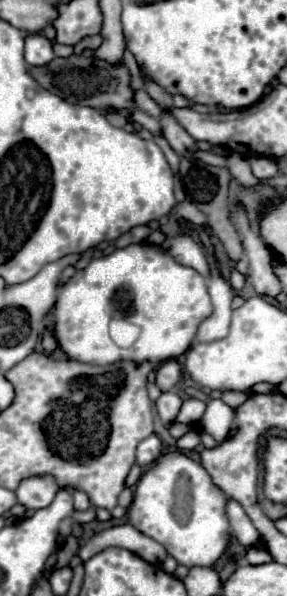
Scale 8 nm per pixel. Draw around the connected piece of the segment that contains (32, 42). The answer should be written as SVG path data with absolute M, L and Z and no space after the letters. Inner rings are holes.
M28 36L26 48L24 48L24 60L30 66L46 66L54 58L52 54L52 42L42 36Z

